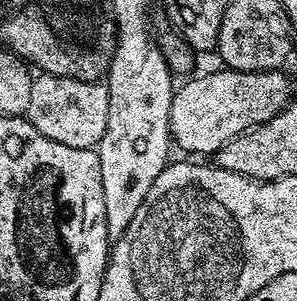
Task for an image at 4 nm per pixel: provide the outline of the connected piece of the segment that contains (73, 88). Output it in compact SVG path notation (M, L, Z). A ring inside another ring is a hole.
M40 73L39 79L25 94L26 121L31 127L57 144L78 150L92 149L107 130L111 96L106 85L98 81L84 82L82 78L62 78Z

